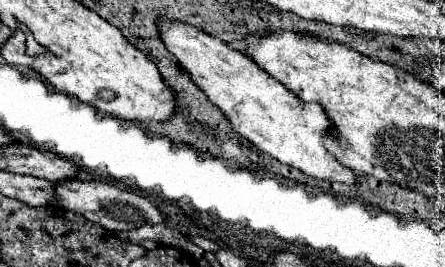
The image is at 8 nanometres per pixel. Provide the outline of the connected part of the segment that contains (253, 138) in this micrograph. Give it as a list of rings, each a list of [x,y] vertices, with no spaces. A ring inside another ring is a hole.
[[[164,19],[160,23],[160,31],[168,51],[190,73],[192,81],[206,93],[206,97],[222,109],[242,137],[280,163],[294,167],[308,177],[346,185],[356,183],[356,173],[324,149],[324,137],[332,133],[332,119],[324,113],[322,105],[300,101],[300,97],[260,69],[252,59],[248,59],[248,55],[192,25]]]

